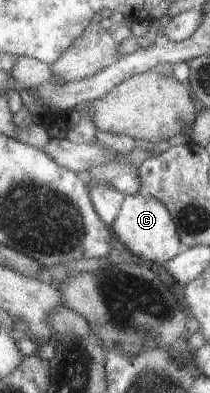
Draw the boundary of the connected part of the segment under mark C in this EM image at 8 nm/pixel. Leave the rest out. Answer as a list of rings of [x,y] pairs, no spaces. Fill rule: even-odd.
[[[138,193],[129,195],[122,207],[119,219],[114,223],[120,240],[135,254],[147,260],[167,264],[188,250],[183,243],[179,226],[165,201],[156,196]]]

